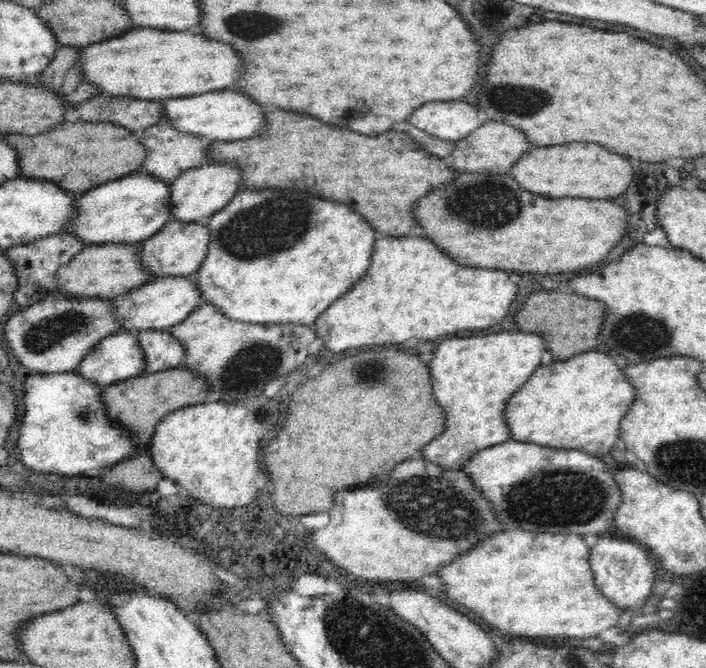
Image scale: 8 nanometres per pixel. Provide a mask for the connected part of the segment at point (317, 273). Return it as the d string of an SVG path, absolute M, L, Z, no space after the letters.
M245 188L207 221L210 248L196 273L198 289L203 300L220 307L226 317L247 323L300 322L314 329L318 316L366 276L376 244L374 228L356 210L302 190Z

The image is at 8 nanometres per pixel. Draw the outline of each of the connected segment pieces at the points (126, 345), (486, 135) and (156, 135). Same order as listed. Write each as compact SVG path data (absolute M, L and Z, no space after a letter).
M124 330L103 338L98 346L95 346L90 354L85 356L84 361L77 366L76 372L86 380L100 385L102 390L106 390L112 384L145 374L146 361L146 353L144 353L136 333Z
M486 122L467 137L456 142L453 155L456 158L450 158L450 160L456 160L454 166L462 172L502 176L510 174L516 162L522 160L524 154L528 154L528 150L530 150L530 144L526 142L524 134L518 128L504 122Z
M166 117L160 119L160 122L154 126L145 128L139 135L142 143L149 150L140 170L168 182L172 182L185 170L204 164L208 160L208 153L211 152L211 144L213 143L200 135L178 130L176 125L172 125L172 121Z

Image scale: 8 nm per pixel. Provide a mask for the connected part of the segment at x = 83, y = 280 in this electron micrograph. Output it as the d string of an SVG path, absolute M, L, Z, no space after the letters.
M112 241L85 246L66 266L58 270L56 292L80 297L114 299L138 286L148 284L154 278L142 267L142 246L143 242L126 244Z

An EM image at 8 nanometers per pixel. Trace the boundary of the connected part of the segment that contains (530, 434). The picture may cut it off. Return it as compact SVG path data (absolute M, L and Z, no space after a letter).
M590 350L566 362L540 366L532 380L508 402L506 418L514 440L580 449L605 458L616 446L620 420L632 410L635 398L634 385L628 382L616 358Z

